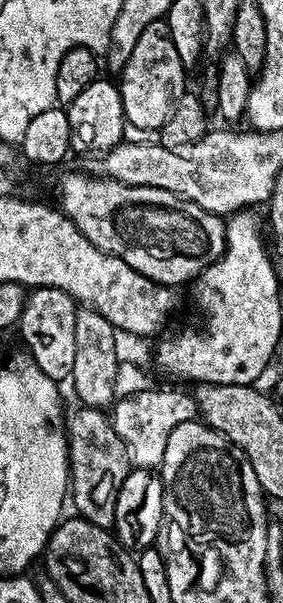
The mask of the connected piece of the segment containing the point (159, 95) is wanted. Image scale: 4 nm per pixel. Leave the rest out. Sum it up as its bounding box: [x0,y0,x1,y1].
[117,21,188,132]

